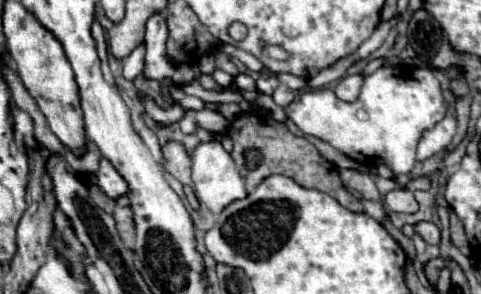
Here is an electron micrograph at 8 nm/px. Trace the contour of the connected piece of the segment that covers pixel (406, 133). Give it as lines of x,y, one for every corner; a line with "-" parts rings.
378,68
366,76
356,102
342,102
330,88
302,92
298,100
284,108
288,118
310,136
316,136
348,158
368,168
386,164
394,176
408,174
416,164
416,146
424,130
444,118
444,98
438,80
424,70
422,78
392,76
386,68

